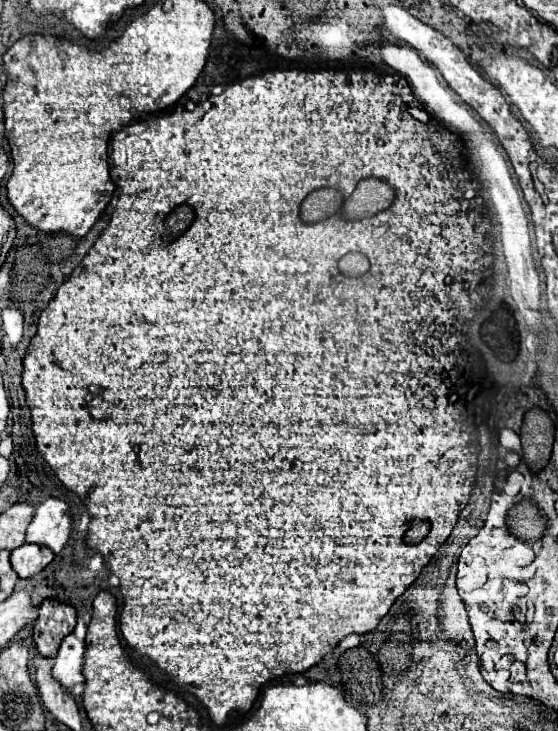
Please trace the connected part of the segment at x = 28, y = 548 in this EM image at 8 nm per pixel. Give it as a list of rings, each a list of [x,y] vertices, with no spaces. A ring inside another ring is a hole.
[[[22,544],[18,550],[12,550],[10,562],[20,578],[30,578],[44,570],[54,560],[54,552],[42,544]]]

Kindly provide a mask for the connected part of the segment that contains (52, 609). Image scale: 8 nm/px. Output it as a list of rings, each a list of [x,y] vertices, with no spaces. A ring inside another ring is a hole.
[[[48,598],[40,606],[40,616],[34,624],[34,642],[42,656],[56,656],[60,642],[76,626],[76,608],[66,602]]]

